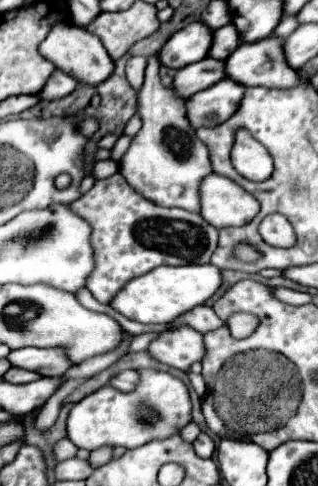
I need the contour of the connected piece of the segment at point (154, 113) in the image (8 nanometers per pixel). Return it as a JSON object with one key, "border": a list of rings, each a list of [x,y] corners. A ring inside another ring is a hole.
{"border":[[[150,56],[146,80],[138,94],[142,128],[120,160],[120,174],[128,178],[128,184],[134,190],[158,206],[178,206],[190,212],[200,212],[200,184],[206,176],[200,168],[212,168],[210,152],[206,144],[196,138],[196,132],[188,122],[186,100],[178,98],[172,88],[160,82],[158,70],[158,56]]]}

